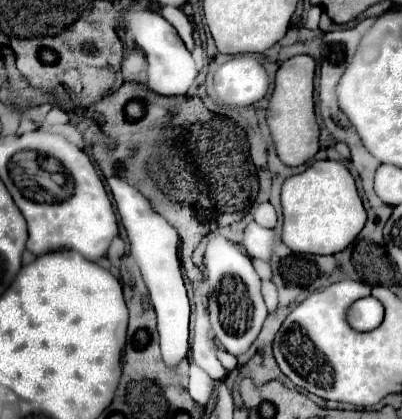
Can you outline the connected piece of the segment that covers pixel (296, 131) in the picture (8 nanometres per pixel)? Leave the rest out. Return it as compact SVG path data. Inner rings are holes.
M298 55L284 61L276 73L276 87L266 113L266 123L270 127L276 153L282 163L292 167L304 165L320 149L318 145L320 127L314 113L314 71L316 71L316 61L310 55Z

